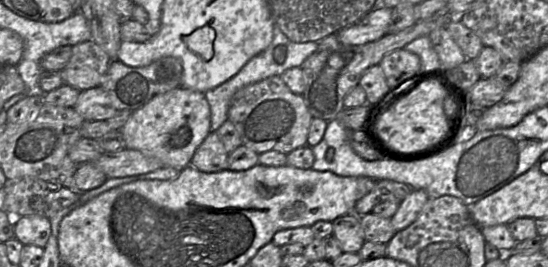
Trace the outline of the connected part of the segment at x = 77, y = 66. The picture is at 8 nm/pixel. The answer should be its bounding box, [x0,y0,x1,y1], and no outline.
[60,40,112,91]

